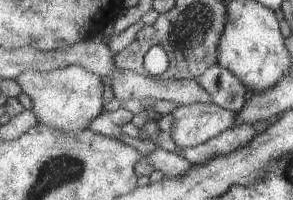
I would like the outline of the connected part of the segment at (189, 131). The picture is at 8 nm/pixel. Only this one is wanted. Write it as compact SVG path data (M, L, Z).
M193 103L177 105L172 114L175 116L173 141L178 147L191 148L229 130L240 112L231 112L217 103Z

